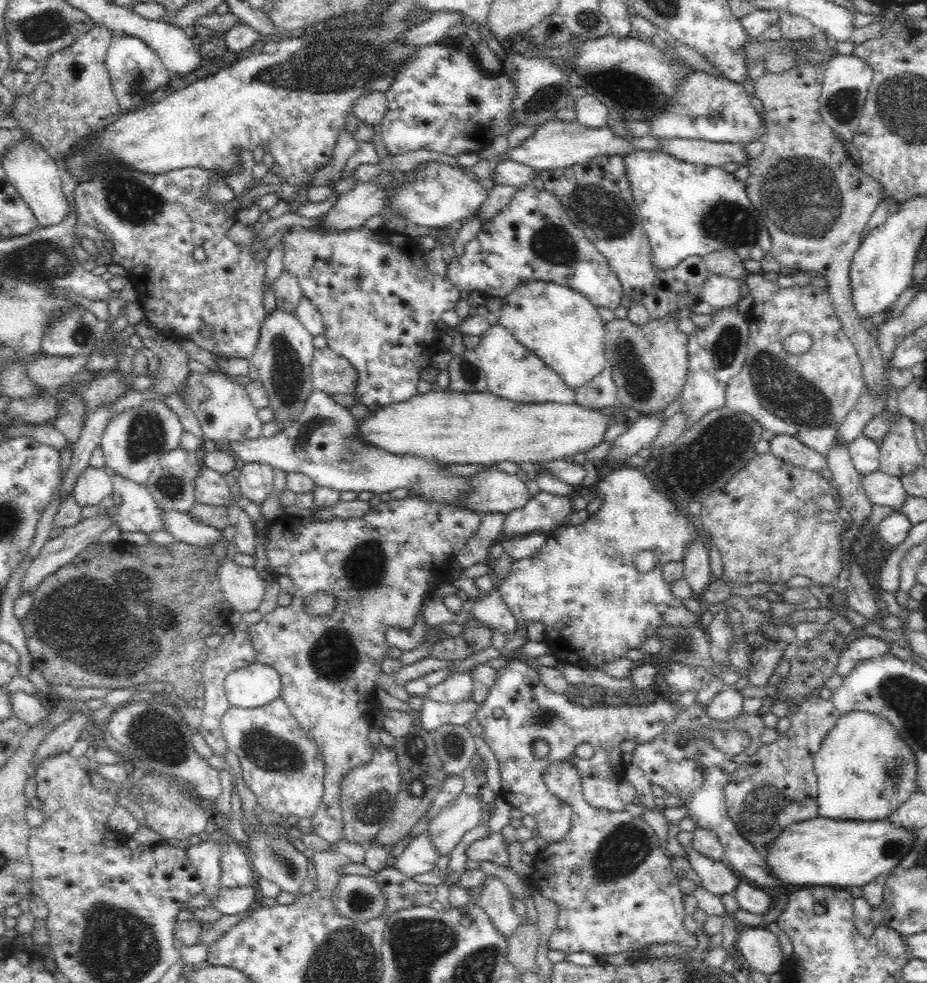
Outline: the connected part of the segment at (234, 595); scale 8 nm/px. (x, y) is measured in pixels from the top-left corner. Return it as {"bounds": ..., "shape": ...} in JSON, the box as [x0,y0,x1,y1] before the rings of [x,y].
{"bounds":[216,556,265,613],"shape":[[[224,556],[218,564],[216,576],[232,610],[244,613],[260,606],[265,582],[254,567],[236,564],[232,558]]]}

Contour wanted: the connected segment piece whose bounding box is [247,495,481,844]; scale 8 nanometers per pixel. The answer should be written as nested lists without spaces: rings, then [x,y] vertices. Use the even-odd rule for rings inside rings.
[[[409,495],[403,500],[378,501],[358,518],[336,517],[312,522],[308,518],[299,521],[283,515],[267,527],[265,554],[268,564],[277,575],[286,574],[292,578],[295,592],[288,604],[280,603],[259,622],[248,625],[247,634],[256,651],[256,661],[273,666],[281,676],[281,700],[290,708],[300,727],[310,731],[324,759],[324,796],[311,822],[313,832],[330,844],[344,840],[342,779],[354,768],[366,766],[375,754],[369,733],[377,702],[376,677],[382,672],[381,664],[387,650],[392,647],[388,644],[386,629],[410,630],[414,626],[423,600],[451,578],[452,558],[476,534],[480,523],[481,516],[476,511]],[[316,593],[334,595],[332,612],[320,616],[307,613],[305,602]]]

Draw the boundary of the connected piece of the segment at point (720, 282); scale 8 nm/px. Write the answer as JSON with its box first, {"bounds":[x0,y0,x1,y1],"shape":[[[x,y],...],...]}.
{"bounds":[700,273,743,309],"shape":[[[710,273],[704,282],[700,299],[714,309],[743,304],[739,280]]]}

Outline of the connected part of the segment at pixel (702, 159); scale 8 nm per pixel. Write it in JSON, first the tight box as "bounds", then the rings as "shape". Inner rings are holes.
{"bounds":[656,138,747,167],"shape":[[[656,138],[656,150],[680,161],[721,167],[726,162],[747,164],[745,146],[738,143],[708,142],[689,138]]]}

